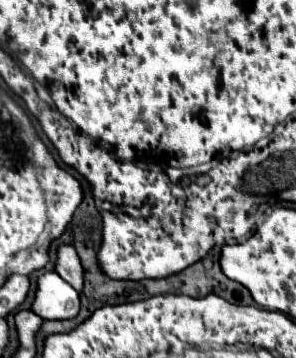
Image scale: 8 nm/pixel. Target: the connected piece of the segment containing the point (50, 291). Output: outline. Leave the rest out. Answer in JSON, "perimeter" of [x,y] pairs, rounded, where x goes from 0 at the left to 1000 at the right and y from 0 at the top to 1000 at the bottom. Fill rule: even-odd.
{"perimeter":[[[152,760],[125,777],[125,810],[105,866],[145,894],[253,888],[267,872],[267,821],[193,760]]]}

